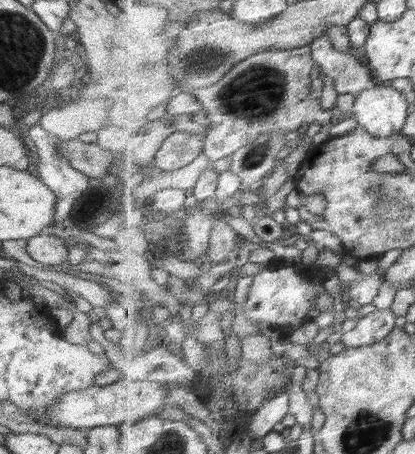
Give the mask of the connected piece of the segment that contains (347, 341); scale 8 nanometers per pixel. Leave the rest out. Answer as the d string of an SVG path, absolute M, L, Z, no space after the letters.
M391 309L375 310L365 317L360 317L358 326L342 337L346 348L363 347L387 339L397 327L398 316Z

